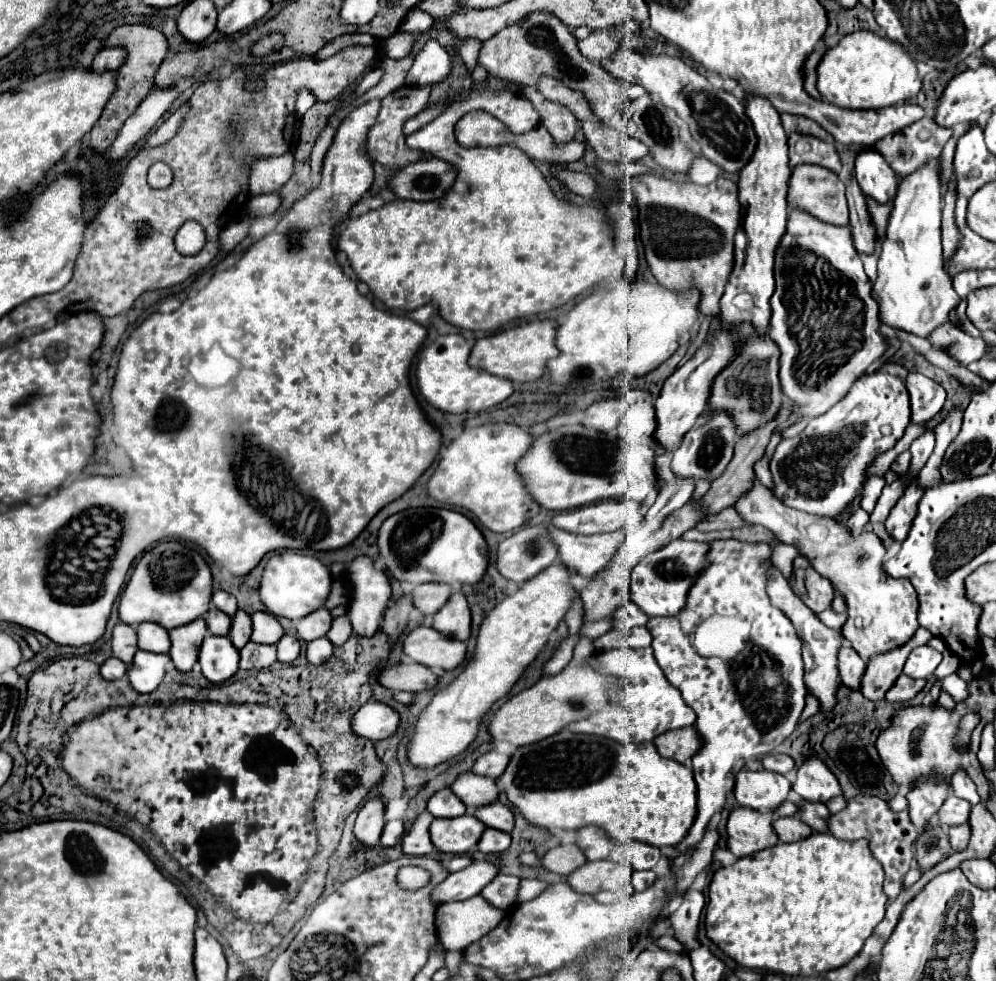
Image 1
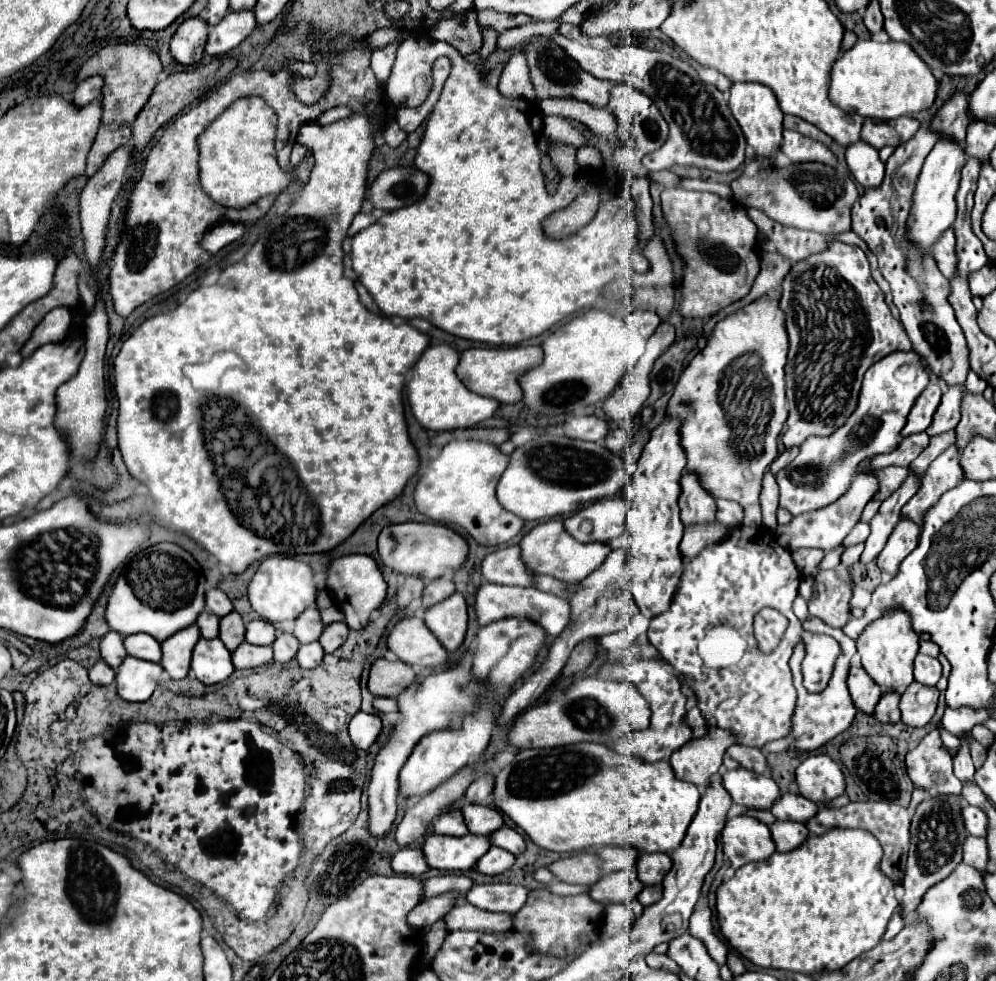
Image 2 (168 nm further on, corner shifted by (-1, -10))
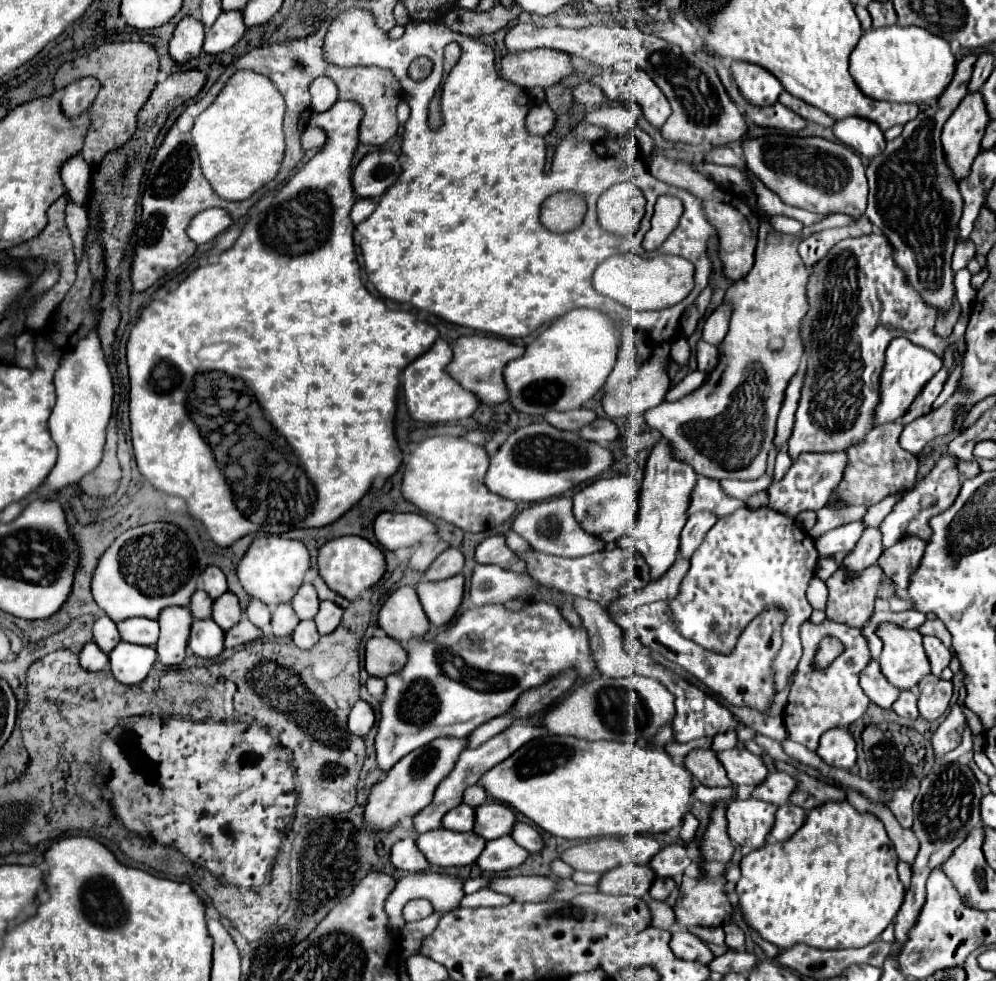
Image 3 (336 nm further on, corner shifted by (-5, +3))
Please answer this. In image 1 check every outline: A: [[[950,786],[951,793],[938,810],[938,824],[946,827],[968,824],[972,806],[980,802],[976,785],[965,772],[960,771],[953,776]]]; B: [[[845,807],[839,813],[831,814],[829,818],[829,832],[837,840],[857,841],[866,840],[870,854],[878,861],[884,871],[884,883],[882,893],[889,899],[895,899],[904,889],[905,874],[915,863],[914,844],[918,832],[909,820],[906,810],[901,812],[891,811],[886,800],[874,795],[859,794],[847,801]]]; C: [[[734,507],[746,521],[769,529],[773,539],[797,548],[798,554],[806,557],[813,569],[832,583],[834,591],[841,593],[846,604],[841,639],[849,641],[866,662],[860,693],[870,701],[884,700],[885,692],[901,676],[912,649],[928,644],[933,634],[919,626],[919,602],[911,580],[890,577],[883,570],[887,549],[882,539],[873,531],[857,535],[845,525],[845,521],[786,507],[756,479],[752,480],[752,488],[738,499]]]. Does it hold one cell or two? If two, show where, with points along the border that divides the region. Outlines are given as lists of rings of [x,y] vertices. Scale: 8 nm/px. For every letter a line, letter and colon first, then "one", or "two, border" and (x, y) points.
A: two, border (951, 793), (962, 799), (972, 805)
B: one
C: two, border (919, 626), (902, 644), (873, 655), (867, 662)

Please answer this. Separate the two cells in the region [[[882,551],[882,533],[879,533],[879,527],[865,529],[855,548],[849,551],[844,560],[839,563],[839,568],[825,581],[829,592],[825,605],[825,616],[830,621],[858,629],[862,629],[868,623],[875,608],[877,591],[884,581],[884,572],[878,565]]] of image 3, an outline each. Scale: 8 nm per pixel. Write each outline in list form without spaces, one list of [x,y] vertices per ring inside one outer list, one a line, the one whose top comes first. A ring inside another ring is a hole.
[[[869,527],[864,530],[855,548],[839,563],[839,567],[850,574],[858,573],[867,566],[877,564],[882,551],[882,533],[879,533],[879,527]]]
[[[877,564],[867,566],[858,573],[847,573],[839,567],[825,581],[828,588],[828,599],[825,605],[825,616],[830,621],[846,624],[851,628],[862,629],[868,623],[874,610],[875,598],[881,583],[884,581],[884,572]]]

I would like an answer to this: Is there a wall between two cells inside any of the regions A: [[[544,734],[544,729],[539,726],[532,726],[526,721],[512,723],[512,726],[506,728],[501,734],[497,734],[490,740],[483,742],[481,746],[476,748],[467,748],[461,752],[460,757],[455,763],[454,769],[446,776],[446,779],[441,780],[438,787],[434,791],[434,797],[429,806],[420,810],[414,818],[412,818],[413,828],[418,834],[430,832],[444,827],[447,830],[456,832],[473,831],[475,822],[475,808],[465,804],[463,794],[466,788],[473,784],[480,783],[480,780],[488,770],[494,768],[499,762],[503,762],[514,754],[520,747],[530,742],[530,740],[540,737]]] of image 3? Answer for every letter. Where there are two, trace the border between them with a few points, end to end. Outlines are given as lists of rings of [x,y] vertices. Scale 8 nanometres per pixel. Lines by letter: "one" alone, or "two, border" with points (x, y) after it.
A: two, border (462, 800), (441, 818), (442, 826)

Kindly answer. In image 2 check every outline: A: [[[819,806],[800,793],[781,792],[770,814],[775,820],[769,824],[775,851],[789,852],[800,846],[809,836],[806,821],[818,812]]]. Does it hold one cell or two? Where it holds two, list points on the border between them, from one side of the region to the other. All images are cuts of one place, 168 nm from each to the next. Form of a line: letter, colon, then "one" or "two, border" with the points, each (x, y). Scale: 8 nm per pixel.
A: two, border (775, 820), (797, 820), (804, 824)

